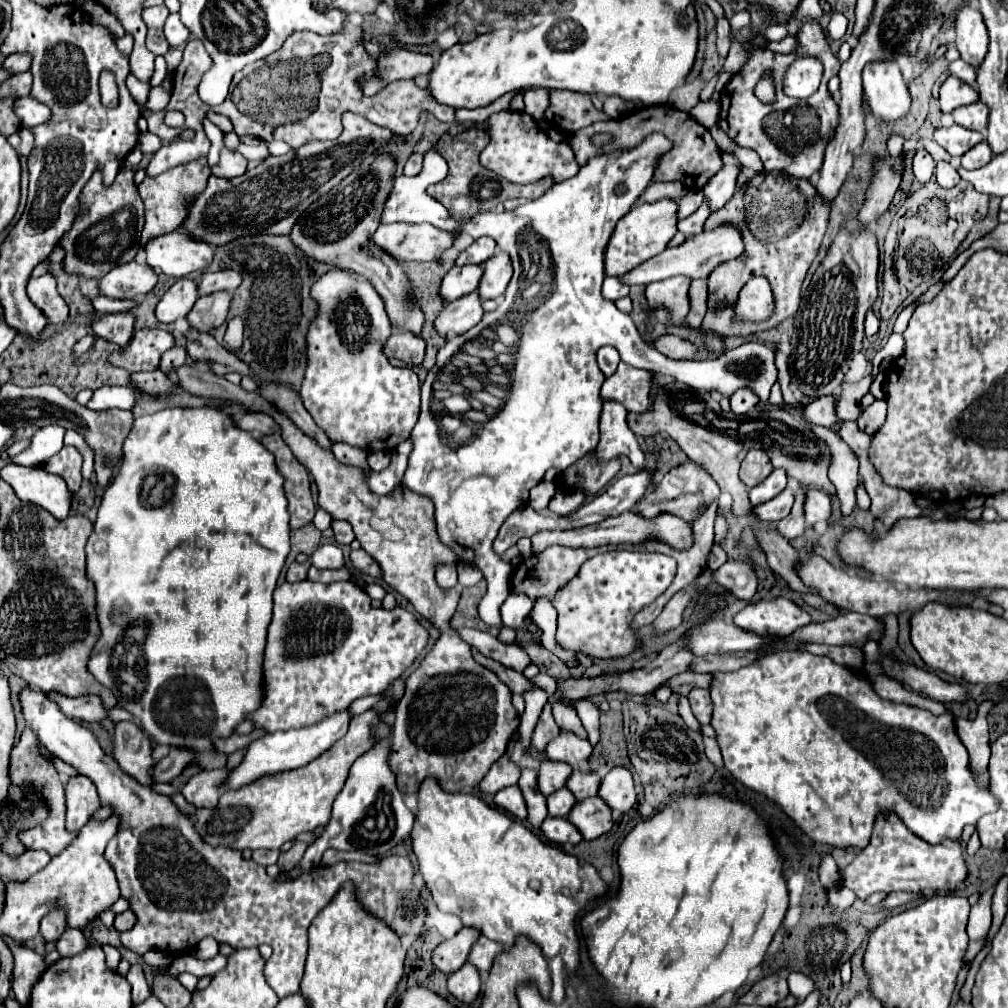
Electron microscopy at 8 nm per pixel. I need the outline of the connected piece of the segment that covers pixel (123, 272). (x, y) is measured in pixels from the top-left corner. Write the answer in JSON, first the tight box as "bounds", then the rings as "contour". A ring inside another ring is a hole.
{"bounds":[99,262,157,300],"contour":[[[127,262],[123,266],[115,266],[105,276],[99,278],[99,292],[109,298],[119,300],[135,300],[145,296],[157,284],[157,274],[145,266]]]}

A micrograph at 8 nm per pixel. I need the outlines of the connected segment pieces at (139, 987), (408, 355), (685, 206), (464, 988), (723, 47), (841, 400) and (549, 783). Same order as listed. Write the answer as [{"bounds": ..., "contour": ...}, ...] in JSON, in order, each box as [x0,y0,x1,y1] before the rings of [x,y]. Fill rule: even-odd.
[{"bounds":[127,964,151,1004],"contour":[[[131,964],[131,970],[127,972],[127,982],[133,988],[133,1004],[141,1004],[143,1000],[147,1000],[151,996],[151,990],[147,986],[147,980],[143,976],[143,968],[141,964]]]},{"bounds":[387,330,425,366],"contour":[[[395,330],[387,340],[387,358],[399,358],[409,366],[419,366],[425,356],[425,340],[409,330]]]},{"bounds":[679,190,703,218],"contour":[[[703,190],[689,192],[685,198],[679,200],[679,218],[685,218],[685,216],[693,214],[699,208],[701,202],[703,202]]]},{"bounds":[447,962,479,1004],"contour":[[[467,962],[447,980],[447,990],[459,1002],[471,1004],[479,996],[479,972]]]},{"bounds":[717,16,731,54],"contour":[[[721,16],[721,18],[717,18],[717,50],[719,50],[719,54],[727,54],[729,52],[729,30],[731,30],[731,26],[729,26],[729,22],[727,22],[727,18],[725,16]]]},{"bounds":[835,374,875,420],"contour":[[[869,374],[869,376],[861,378],[859,382],[845,382],[841,386],[841,394],[837,396],[837,404],[835,404],[839,420],[857,420],[861,416],[859,402],[869,392],[873,380],[875,380],[875,376]]]},{"bounds":[539,760,573,796],"contour":[[[543,760],[539,768],[539,790],[549,796],[551,792],[559,790],[565,786],[569,774],[573,768],[565,762],[553,762],[553,760]]]}]

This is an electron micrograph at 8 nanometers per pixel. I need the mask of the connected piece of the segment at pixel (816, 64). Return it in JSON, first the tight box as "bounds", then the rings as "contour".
{"bounds":[783,56,823,100],"contour":[[[801,56],[801,58],[789,66],[785,80],[783,80],[783,92],[791,98],[805,100],[813,92],[817,92],[819,82],[823,76],[823,64],[815,56]]]}

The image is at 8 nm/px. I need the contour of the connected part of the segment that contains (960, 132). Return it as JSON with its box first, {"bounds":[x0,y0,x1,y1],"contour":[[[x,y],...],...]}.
{"bounds":[935,126,983,156],"contour":[[[951,126],[951,128],[937,128],[935,140],[941,148],[945,148],[951,156],[963,156],[967,150],[971,150],[975,144],[983,142],[981,132],[963,130],[963,126]]]}

